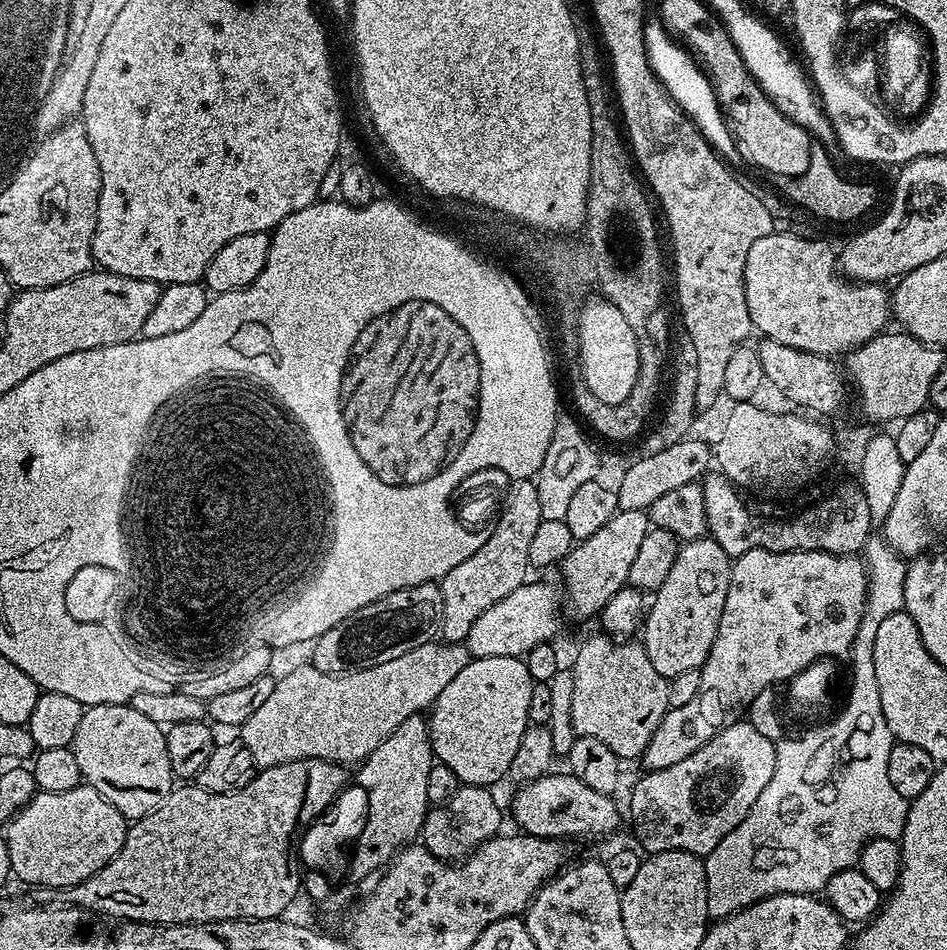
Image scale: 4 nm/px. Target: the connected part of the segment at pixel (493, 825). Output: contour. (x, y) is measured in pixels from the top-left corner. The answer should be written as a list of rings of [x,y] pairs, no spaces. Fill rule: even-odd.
[[[466,784],[452,795],[452,799],[443,806],[429,811],[422,829],[422,843],[435,856],[445,862],[459,862],[465,856],[471,856],[480,844],[497,835],[500,828],[500,804],[492,797],[493,789],[478,784]]]

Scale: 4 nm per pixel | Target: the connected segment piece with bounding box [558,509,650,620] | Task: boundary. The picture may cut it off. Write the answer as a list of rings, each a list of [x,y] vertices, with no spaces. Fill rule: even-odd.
[[[642,509],[617,510],[608,522],[597,533],[585,540],[573,543],[570,554],[558,565],[560,576],[564,579],[562,596],[566,608],[572,611],[576,620],[586,620],[590,616],[599,617],[604,607],[628,584],[630,566],[642,546],[650,527],[649,513]]]

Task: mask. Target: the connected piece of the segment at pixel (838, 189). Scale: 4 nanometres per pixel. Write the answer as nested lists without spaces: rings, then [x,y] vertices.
[[[813,142],[810,146],[810,166],[806,166],[806,170],[797,176],[777,176],[774,184],[782,195],[789,196],[798,207],[824,220],[856,220],[875,206],[876,192],[868,184],[851,184],[840,171],[826,150]]]

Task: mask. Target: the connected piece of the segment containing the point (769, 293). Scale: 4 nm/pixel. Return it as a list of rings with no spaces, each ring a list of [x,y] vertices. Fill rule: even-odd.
[[[771,231],[766,236],[760,236],[750,246],[750,250],[746,254],[746,270],[744,271],[744,285],[746,286],[746,306],[750,310],[750,318],[752,319],[752,327],[759,335],[766,340],[774,342],[782,342],[782,346],[794,346],[794,350],[806,350],[815,356],[827,356],[829,358],[839,357],[841,354],[847,354],[852,349],[857,348],[859,344],[865,344],[867,340],[873,340],[885,331],[890,324],[890,292],[883,283],[878,284],[862,284],[853,282],[845,278],[838,271],[838,256],[835,251],[831,252],[826,245],[820,240],[807,240],[803,234],[792,235],[790,233],[782,233]]]

